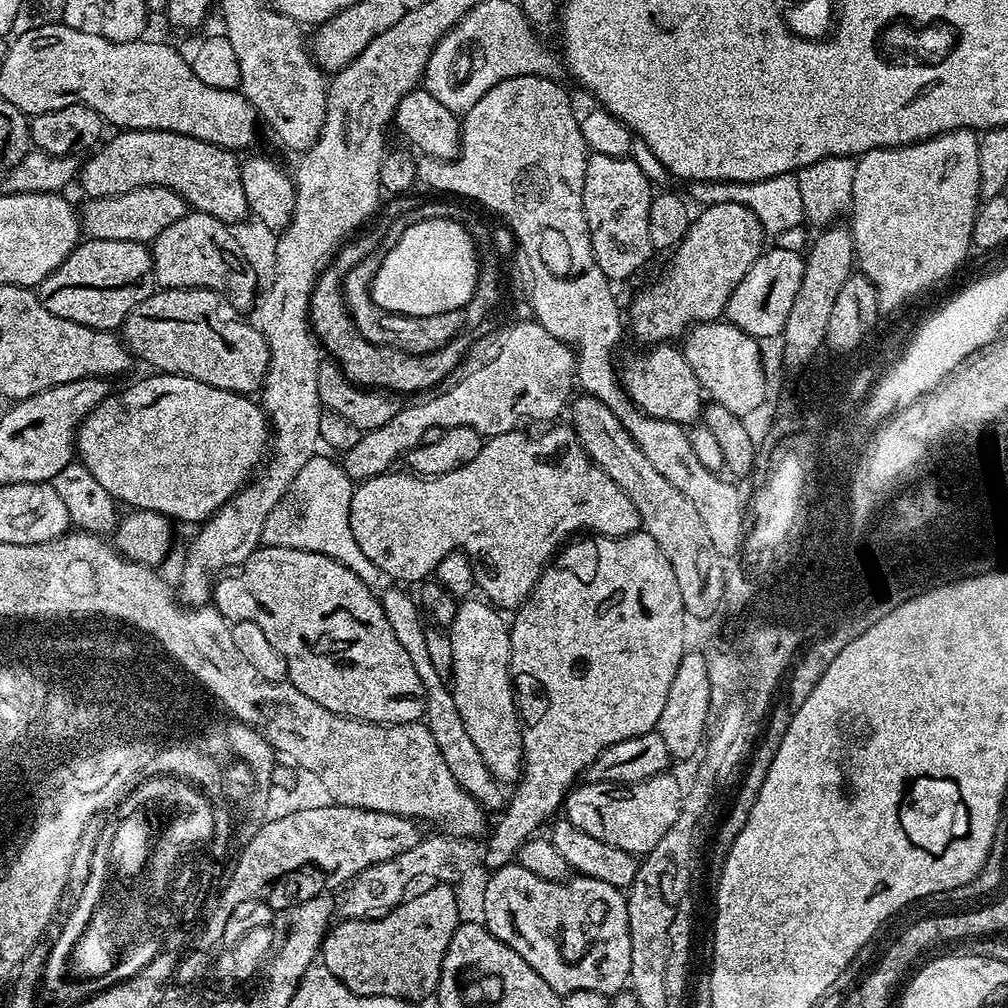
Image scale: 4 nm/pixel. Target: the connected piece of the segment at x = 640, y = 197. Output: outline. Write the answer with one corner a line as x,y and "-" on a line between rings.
591,153
586,162
586,182
584,183
584,213
590,230
592,253
608,281
628,280
648,259
654,255
650,242
650,202
654,186
646,178
641,161
623,156
610,158
610,154

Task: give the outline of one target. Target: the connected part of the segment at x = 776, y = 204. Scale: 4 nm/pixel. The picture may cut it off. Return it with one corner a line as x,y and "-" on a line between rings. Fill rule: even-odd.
793,173
775,175
774,178
762,179
752,183
730,183
718,180
692,180
687,183
687,197
701,207
717,205
718,202
738,202
746,205
758,218
765,235
777,238
782,233
799,227
804,221
802,199
798,182

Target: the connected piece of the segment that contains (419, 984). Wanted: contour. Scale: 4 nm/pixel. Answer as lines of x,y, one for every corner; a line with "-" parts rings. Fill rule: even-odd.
436,884
377,920
337,923
325,935
322,963
359,996
400,996
413,1002
429,999
440,981
446,946
450,946
450,938
462,922
456,890

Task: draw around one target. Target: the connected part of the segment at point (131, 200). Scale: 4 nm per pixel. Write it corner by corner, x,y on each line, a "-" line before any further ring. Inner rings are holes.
147,184
129,192
106,198
92,198
88,205
79,209
80,226
85,237
93,240
113,240
114,242
138,242
151,245
152,241
166,230
166,226
174,226
178,218
182,218
190,210
183,198
166,186

